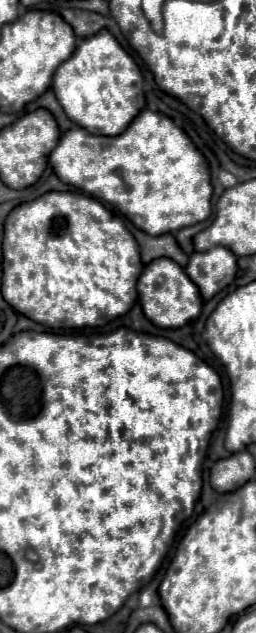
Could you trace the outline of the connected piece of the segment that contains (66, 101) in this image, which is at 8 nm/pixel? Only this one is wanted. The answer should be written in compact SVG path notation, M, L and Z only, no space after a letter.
M104 30L88 40L82 40L74 54L60 64L54 74L54 94L66 116L80 128L98 136L118 136L146 108L142 94L144 78L136 62Z

